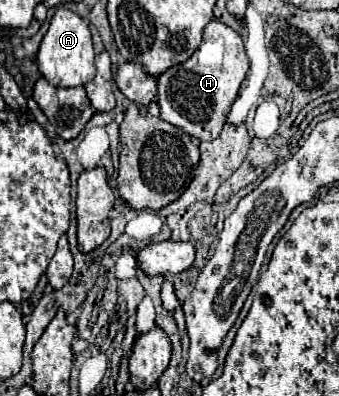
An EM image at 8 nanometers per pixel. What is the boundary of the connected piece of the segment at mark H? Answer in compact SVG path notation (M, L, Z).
M212 19L204 29L204 37L194 55L180 65L170 67L158 77L158 105L160 117L174 127L180 127L190 137L200 141L212 141L220 135L228 111L238 97L240 85L250 69L242 37L232 27Z

